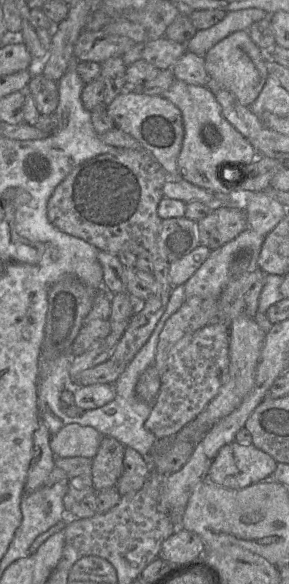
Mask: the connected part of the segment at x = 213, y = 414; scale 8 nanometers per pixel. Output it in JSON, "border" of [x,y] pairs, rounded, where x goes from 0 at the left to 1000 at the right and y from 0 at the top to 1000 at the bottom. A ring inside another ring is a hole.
{"border":[[[824,541],[789,557],[796,623],[779,656],[751,676],[664,721],[633,729],[609,743],[588,745],[612,753],[678,762],[775,714],[806,705],[872,668],[896,610],[920,572],[879,545]]]}

